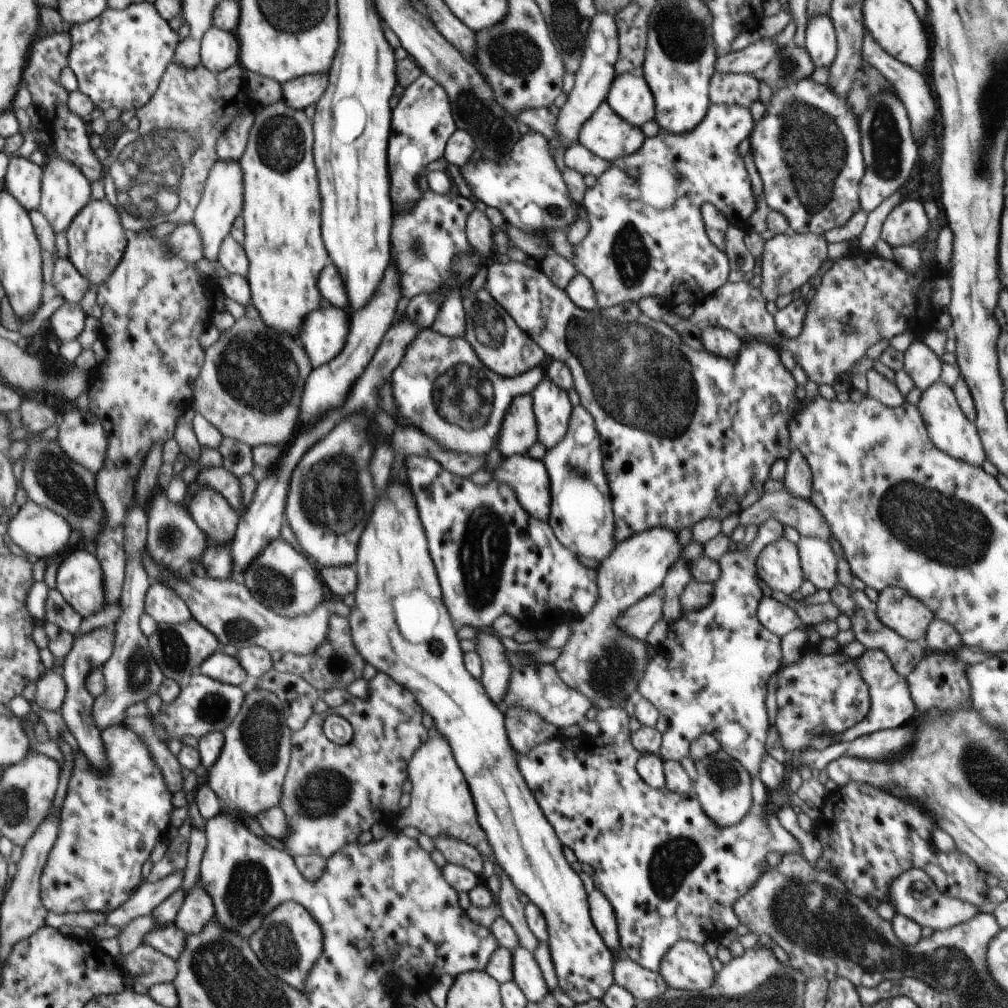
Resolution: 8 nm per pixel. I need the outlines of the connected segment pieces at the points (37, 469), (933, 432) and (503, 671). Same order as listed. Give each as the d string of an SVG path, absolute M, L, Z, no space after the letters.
M36 436L26 438L28 445L26 454L20 459L18 468L20 469L20 479L22 486L26 490L28 500L36 502L43 507L53 509L60 516L65 517L70 523L70 528L79 530L84 534L81 537L84 542L92 542L96 536L98 528L102 526L102 506L96 498L97 477L96 474L86 470L84 466L75 462L58 444L57 439L42 440Z
M941 380L936 381L922 393L917 408L922 420L924 420L930 440L940 452L944 452L944 454L948 454L956 460L982 467L982 464L986 461L986 452L984 452L977 426L966 418L951 387Z
M482 630L476 634L476 651L479 653L483 664L481 676L482 686L488 698L502 708L501 703L508 692L512 666L506 658L506 648L499 636Z

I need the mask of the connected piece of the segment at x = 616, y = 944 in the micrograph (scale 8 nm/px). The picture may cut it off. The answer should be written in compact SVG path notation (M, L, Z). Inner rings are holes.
M592 890L587 894L590 916L598 934L606 946L613 952L620 952L620 936L618 936L618 924L616 914L611 902L602 894L601 890Z

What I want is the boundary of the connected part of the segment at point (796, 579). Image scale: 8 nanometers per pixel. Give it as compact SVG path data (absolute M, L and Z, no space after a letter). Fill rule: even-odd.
M784 537L760 551L756 568L759 578L772 591L780 590L787 595L798 592L805 580L797 544Z

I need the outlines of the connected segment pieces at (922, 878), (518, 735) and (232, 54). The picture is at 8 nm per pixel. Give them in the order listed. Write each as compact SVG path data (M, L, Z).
M910 869L898 876L888 888L888 898L896 913L911 918L921 927L930 926L935 931L948 930L958 924L964 924L980 912L979 908L970 902L942 894L928 873L920 869Z
M512 706L512 708L504 709L504 712L508 738L514 746L514 750L518 750L518 752L528 754L538 744L559 736L556 726L548 724L542 716L538 716L532 710Z
M212 25L202 38L201 64L210 72L224 72L233 64L239 64L239 52L235 34Z

